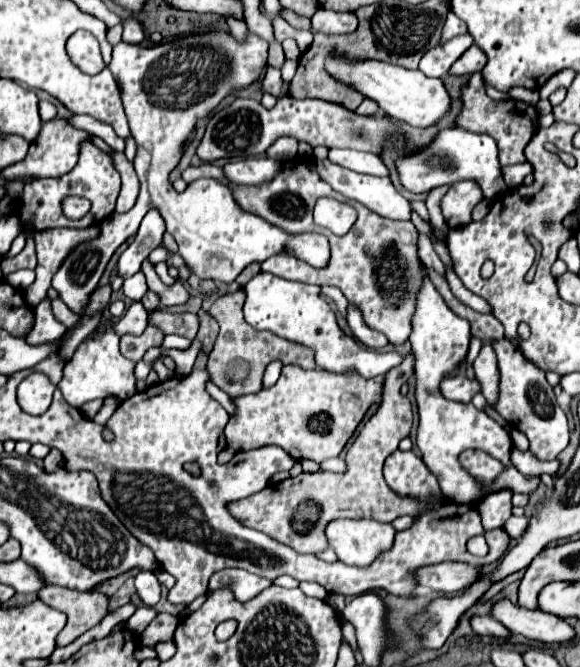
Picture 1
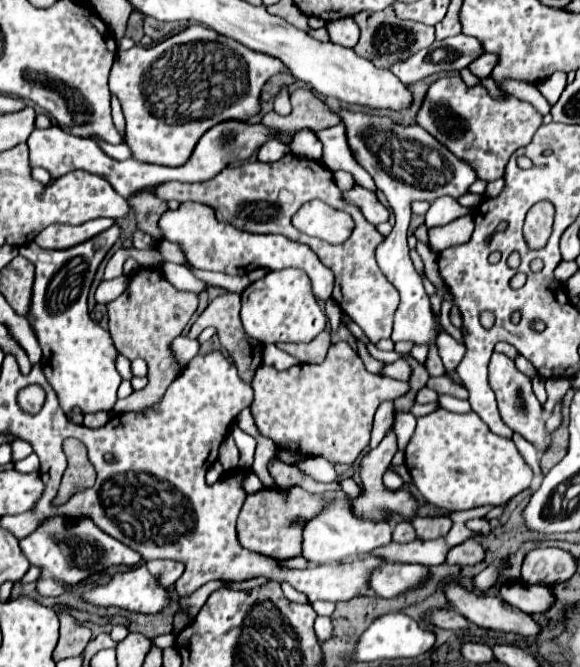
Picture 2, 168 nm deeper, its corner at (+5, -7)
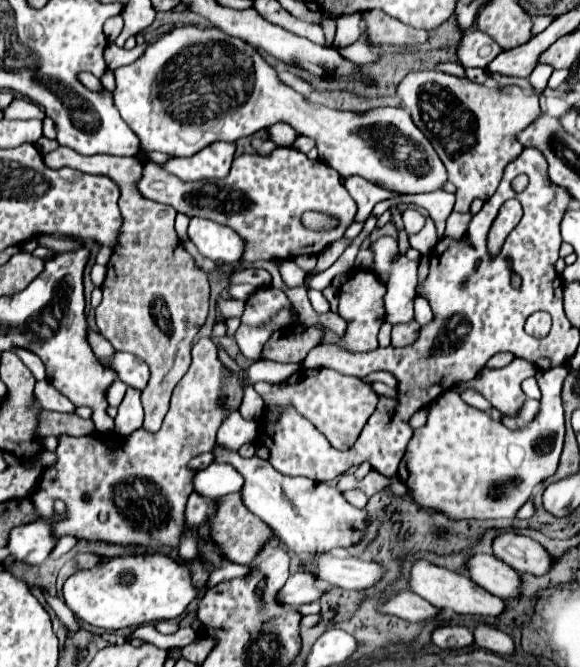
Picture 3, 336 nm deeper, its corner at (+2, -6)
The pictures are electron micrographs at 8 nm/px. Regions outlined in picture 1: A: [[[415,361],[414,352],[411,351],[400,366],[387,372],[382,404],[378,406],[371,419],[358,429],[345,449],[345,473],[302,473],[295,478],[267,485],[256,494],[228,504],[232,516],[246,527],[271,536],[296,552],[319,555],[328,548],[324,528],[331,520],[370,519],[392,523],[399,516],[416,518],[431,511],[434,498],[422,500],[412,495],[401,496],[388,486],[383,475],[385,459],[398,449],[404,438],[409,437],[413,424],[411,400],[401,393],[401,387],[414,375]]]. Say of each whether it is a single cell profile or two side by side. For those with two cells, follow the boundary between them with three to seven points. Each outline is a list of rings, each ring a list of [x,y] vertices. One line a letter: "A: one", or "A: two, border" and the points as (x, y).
A: one

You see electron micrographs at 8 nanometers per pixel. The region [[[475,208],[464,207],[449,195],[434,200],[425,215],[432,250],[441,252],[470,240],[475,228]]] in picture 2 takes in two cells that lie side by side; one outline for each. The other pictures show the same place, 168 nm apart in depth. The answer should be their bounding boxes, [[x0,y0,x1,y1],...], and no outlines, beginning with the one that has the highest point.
[[425,195,476,228],[428,215,475,252]]

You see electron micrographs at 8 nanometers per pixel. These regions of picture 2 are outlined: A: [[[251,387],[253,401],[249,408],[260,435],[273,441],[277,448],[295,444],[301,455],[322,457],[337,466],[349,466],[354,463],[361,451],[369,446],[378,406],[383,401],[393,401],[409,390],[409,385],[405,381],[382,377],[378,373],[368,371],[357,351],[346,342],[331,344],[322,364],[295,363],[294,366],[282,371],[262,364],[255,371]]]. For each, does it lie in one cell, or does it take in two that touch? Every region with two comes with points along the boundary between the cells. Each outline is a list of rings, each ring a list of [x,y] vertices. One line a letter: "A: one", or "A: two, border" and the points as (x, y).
A: one

